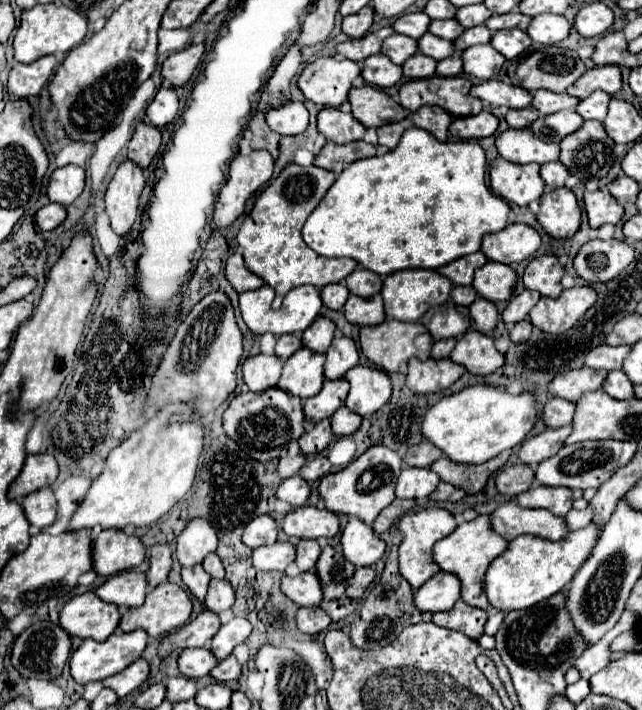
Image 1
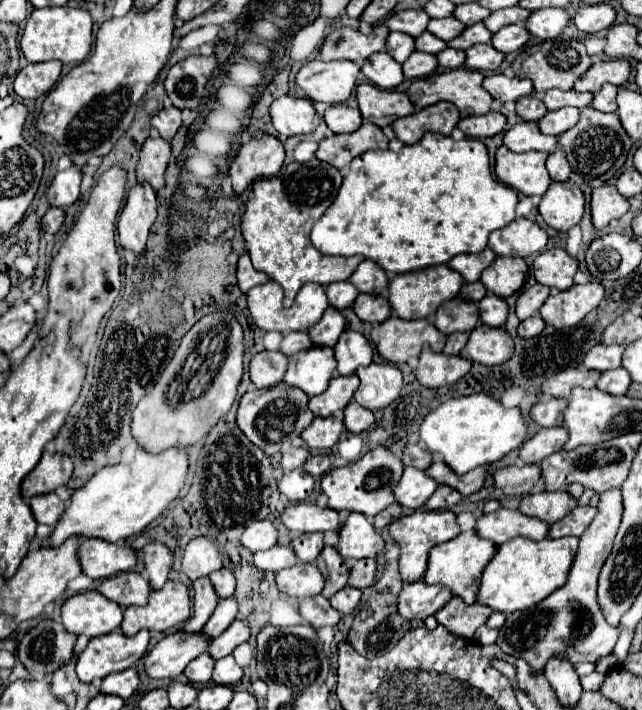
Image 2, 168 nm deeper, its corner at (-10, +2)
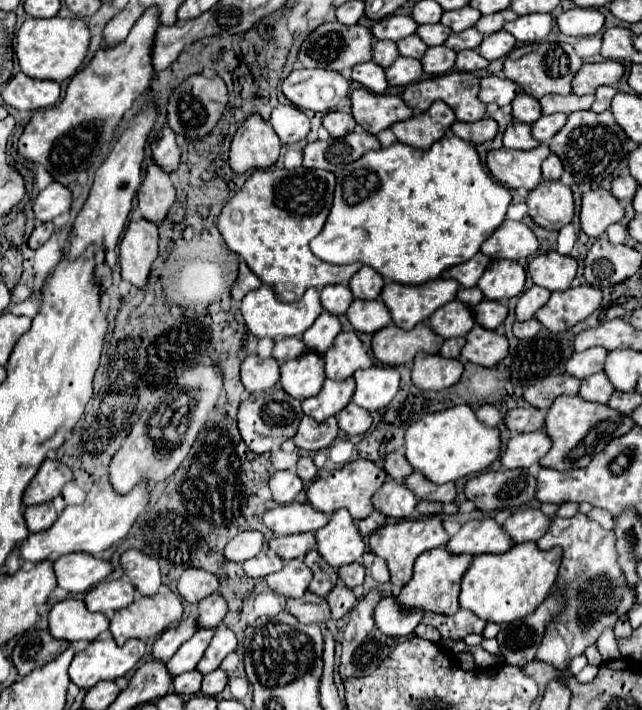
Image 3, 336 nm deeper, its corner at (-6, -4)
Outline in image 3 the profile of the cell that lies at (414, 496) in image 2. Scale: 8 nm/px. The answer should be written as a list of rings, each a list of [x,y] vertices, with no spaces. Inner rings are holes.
[[[386,481],[378,493],[372,495],[372,505],[378,513],[394,519],[408,519],[416,507],[418,499],[400,481]]]

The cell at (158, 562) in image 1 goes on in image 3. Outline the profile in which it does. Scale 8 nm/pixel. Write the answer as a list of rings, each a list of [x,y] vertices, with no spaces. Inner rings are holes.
[[[128,549],[120,557],[120,565],[126,573],[126,577],[134,583],[134,587],[142,595],[156,595],[160,587],[160,567],[158,563],[144,555],[142,551]]]

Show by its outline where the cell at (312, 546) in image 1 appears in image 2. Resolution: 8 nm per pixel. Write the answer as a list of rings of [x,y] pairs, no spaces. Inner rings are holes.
[[[302,533],[292,541],[292,547],[302,563],[312,563],[324,549],[324,539],[322,533]]]

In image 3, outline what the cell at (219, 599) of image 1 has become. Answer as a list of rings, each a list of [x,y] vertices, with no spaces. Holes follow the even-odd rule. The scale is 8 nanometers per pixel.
[[[204,629],[204,631],[196,631],[192,635],[192,639],[188,639],[176,653],[174,657],[166,663],[166,669],[172,677],[180,675],[180,673],[186,673],[186,671],[192,671],[196,669],[198,661],[202,659],[212,635],[214,635],[216,629]]]

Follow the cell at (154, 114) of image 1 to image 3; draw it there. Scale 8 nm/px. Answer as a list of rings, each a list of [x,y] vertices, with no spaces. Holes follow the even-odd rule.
[[[164,127],[162,129],[162,135],[160,139],[152,141],[152,157],[154,157],[154,163],[160,165],[166,173],[174,173],[180,165],[180,149],[176,145],[176,137],[174,137],[174,131],[170,127]]]

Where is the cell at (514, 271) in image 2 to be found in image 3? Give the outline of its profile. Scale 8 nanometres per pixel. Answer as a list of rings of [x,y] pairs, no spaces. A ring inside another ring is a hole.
[[[492,259],[484,275],[480,277],[478,287],[482,289],[486,299],[506,301],[524,291],[524,281],[526,281],[526,273],[520,263],[510,259]]]

